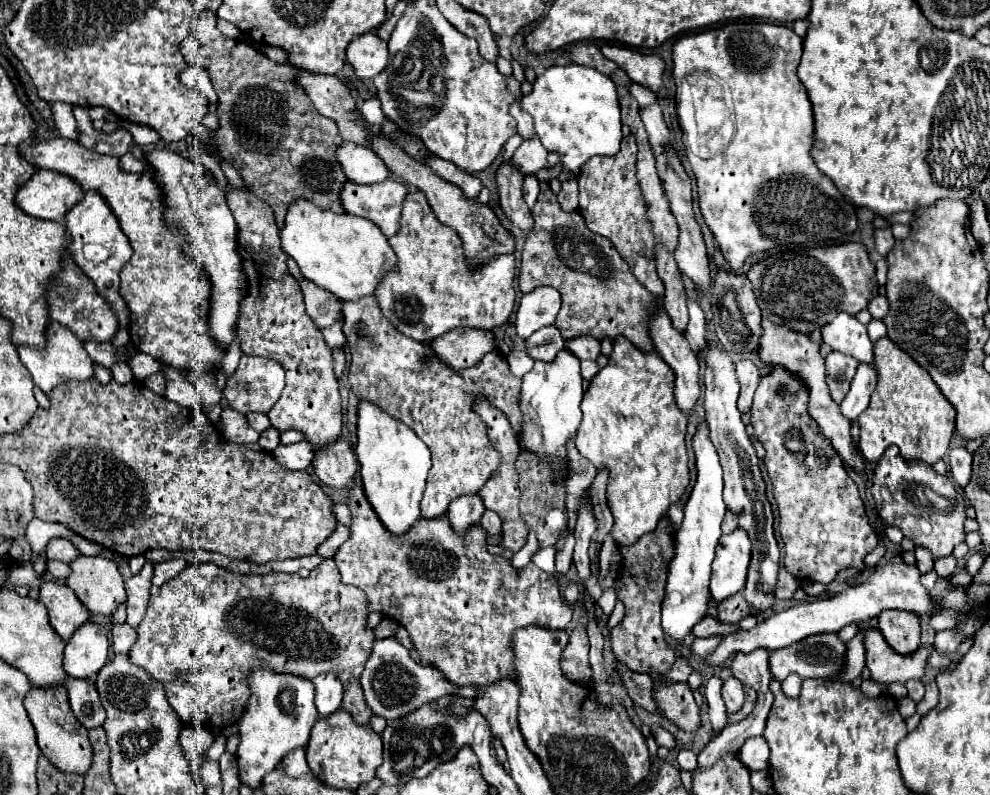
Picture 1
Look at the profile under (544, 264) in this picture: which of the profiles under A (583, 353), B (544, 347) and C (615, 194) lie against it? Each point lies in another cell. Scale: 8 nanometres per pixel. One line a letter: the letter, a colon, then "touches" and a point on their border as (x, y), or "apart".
A: touches (584, 335)
B: touches (559, 332)
C: touches (619, 253)

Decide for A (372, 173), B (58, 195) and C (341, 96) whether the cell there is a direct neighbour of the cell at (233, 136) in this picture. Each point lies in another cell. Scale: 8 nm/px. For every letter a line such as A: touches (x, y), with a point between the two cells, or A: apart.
A: touches (340, 164)
B: apart
C: touches (315, 106)

